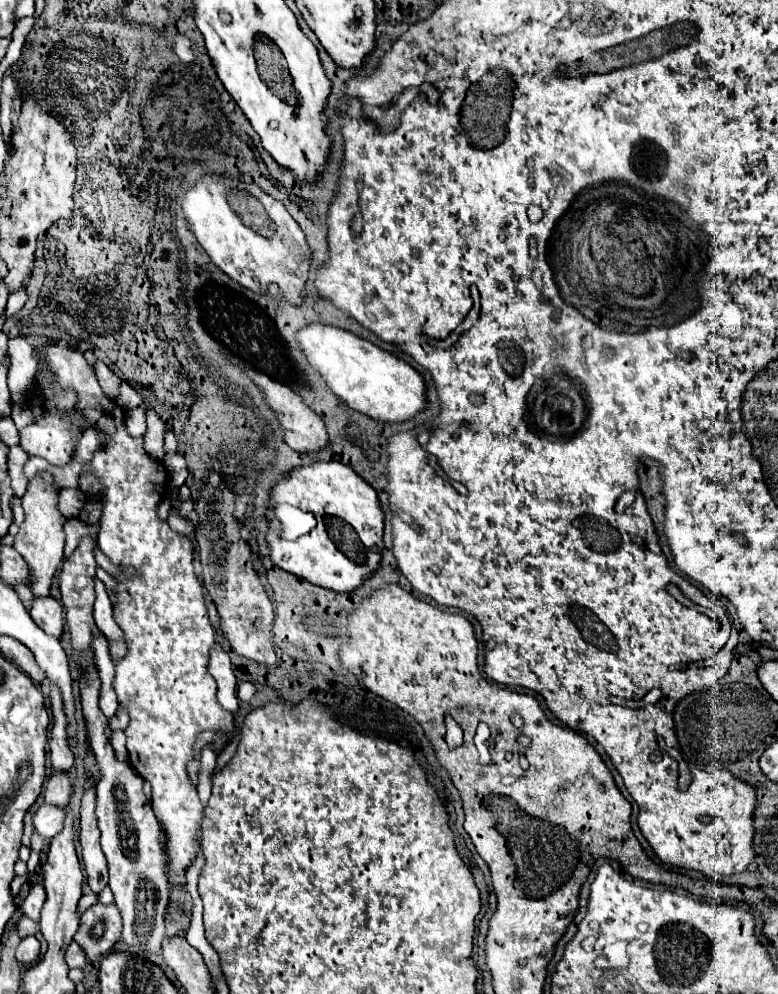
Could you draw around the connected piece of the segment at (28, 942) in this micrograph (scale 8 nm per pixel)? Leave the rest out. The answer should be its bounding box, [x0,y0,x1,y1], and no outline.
[16,937,40,965]

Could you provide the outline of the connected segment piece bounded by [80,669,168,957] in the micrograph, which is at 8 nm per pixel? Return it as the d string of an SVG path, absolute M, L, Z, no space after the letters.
M90 669L86 679L80 681L82 693L82 713L88 725L90 747L96 755L102 779L98 781L98 829L104 855L108 859L110 889L114 901L124 919L122 939L130 951L156 957L160 953L160 943L164 939L164 911L168 907L168 879L162 871L162 851L158 843L158 821L152 813L150 799L142 793L144 779L132 769L128 761L118 761L110 745L110 727L106 717L98 707L100 679L98 671Z

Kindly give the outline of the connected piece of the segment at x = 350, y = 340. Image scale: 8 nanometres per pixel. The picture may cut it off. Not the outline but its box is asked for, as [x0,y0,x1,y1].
[298,323,426,423]

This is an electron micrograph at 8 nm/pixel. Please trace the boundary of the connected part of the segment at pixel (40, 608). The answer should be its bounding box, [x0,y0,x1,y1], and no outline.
[30,597,64,637]

